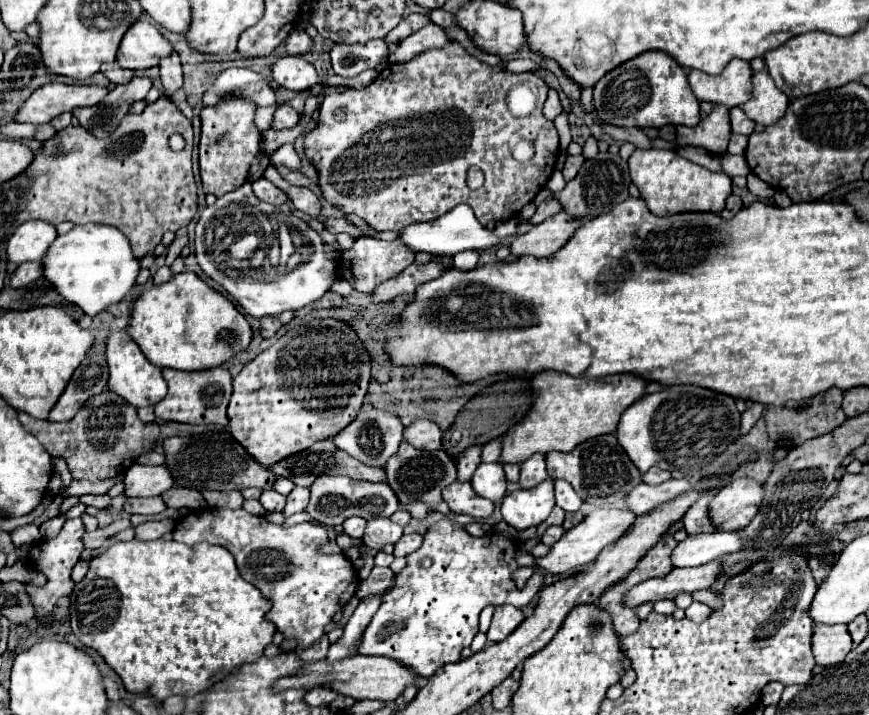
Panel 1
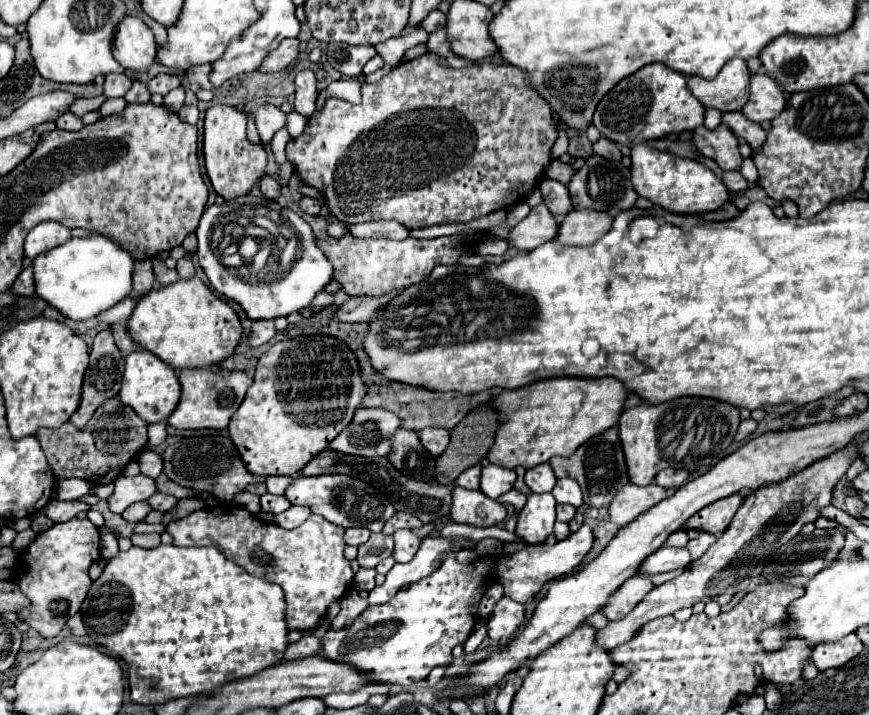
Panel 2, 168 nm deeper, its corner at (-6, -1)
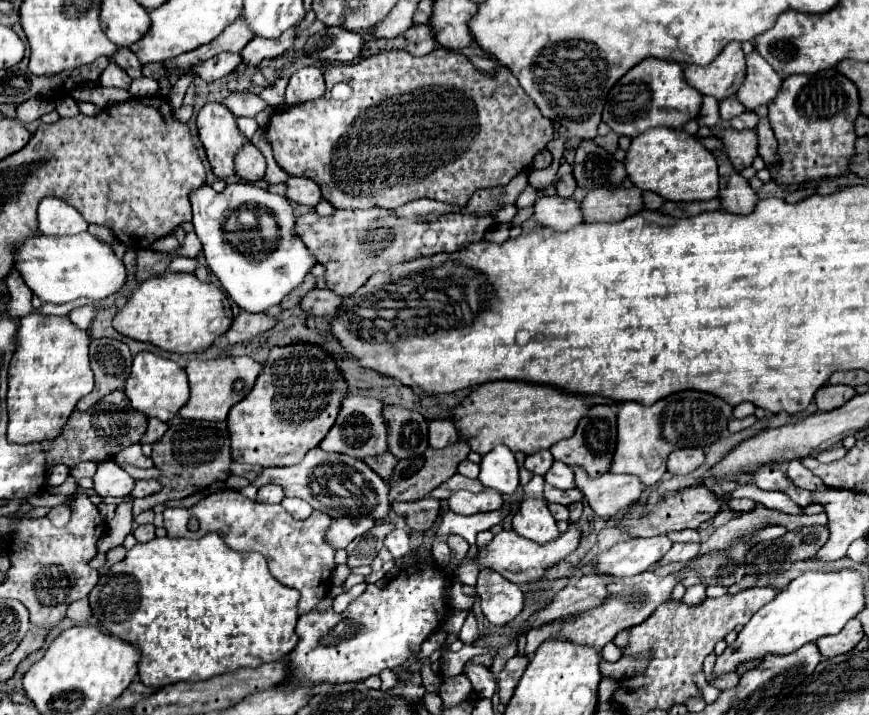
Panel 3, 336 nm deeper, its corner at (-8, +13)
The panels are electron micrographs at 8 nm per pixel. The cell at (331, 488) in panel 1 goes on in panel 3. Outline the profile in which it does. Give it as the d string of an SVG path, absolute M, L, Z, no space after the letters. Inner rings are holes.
M321 448L309 450L309 454L295 466L265 468L263 474L255 478L253 482L247 482L245 478L239 478L239 476L231 476L227 480L227 486L237 488L237 490L245 488L247 484L253 484L257 488L261 488L263 484L279 484L283 486L285 496L303 498L315 510L327 512L331 518L369 516L373 520L383 520L391 510L387 484L369 466L365 466L363 460L349 458L347 454L339 454L339 452L325 452Z

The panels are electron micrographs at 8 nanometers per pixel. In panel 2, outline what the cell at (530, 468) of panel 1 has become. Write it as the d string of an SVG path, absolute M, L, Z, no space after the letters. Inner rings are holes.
M539 464L535 468L529 468L525 474L525 484L533 492L551 492L555 482L557 482L557 478L549 464Z

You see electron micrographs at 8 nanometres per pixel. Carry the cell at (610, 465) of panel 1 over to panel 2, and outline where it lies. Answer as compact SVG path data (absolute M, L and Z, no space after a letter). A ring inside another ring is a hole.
M609 428L597 436L593 436L591 440L587 440L585 444L581 444L571 456L563 458L563 456L553 456L549 460L553 472L557 478L573 478L579 482L581 490L583 490L583 500L587 506L595 506L595 508L605 508L609 506L609 500L613 500L613 496L617 494L617 490L623 484L629 484L629 476L627 476L627 466L625 466L625 456L621 450L621 440L619 440L619 432L617 428Z

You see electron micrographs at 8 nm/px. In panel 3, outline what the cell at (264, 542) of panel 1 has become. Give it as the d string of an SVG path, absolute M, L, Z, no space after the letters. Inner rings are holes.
M221 490L205 496L191 510L185 508L167 508L165 530L171 538L199 538L209 532L217 532L225 544L235 552L259 552L267 558L271 574L289 588L299 590L301 598L297 604L297 612L311 612L319 600L323 600L331 588L331 574L337 568L335 564L335 548L327 542L327 526L331 520L325 512L315 510L307 520L295 520L287 514L281 504L259 504L251 502L237 490ZM195 516L199 518L199 530L191 532L187 528L187 520Z

